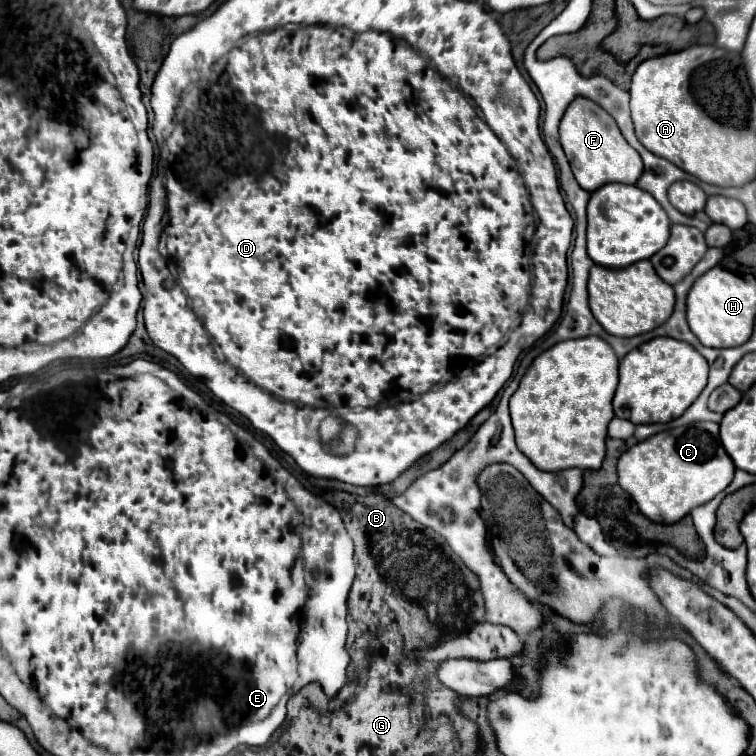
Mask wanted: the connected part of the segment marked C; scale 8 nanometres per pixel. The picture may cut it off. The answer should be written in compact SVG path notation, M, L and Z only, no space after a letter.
M696 422L684 428L658 432L632 448L618 462L618 484L632 496L640 512L652 522L674 524L692 508L710 502L734 476L734 462L728 458L716 422Z

